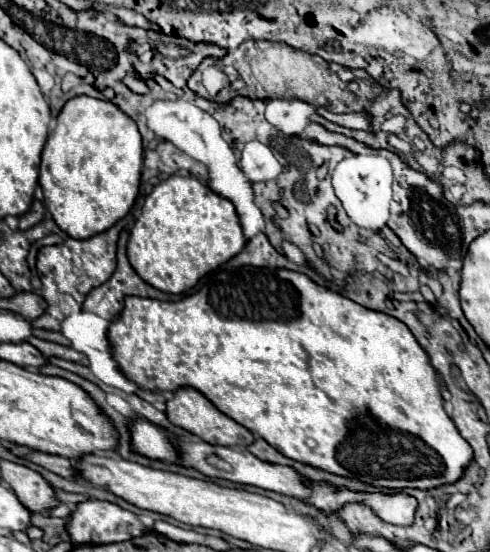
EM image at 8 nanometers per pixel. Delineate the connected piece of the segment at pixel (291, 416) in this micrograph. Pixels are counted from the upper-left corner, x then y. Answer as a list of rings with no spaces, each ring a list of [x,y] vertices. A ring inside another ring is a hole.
[[[240,267],[232,271],[218,269],[212,273],[212,283],[208,283],[208,287],[202,287],[196,293],[176,303],[168,303],[168,301],[162,303],[144,297],[126,297],[120,317],[110,323],[108,345],[122,373],[140,389],[176,391],[178,387],[194,387],[208,401],[212,401],[224,415],[232,417],[252,433],[264,437],[272,447],[276,447],[286,457],[326,469],[336,475],[356,477],[378,489],[404,489],[404,487],[430,489],[430,487],[454,483],[462,477],[464,467],[472,461],[472,447],[462,439],[456,425],[452,423],[452,419],[446,415],[442,407],[442,395],[438,387],[440,377],[432,369],[428,355],[418,345],[410,329],[402,321],[390,315],[370,311],[338,293],[332,293],[316,285],[304,273],[286,271],[286,269],[258,269],[258,267]]]

